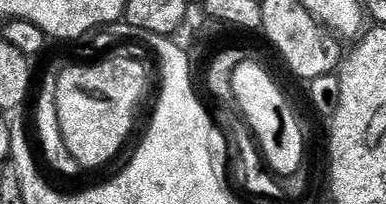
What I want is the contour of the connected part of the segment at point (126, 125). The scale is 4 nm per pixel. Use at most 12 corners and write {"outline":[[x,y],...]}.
{"outline":[[93,60],[58,73],[67,152],[105,166],[147,90],[139,68]]}

